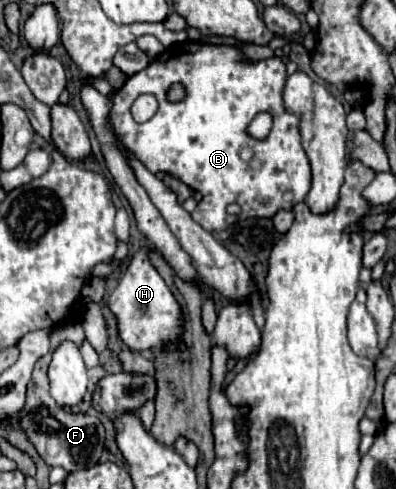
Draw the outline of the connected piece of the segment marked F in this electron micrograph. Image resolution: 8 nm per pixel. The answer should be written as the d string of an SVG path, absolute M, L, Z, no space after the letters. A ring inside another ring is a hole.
M69 322L65 326L59 326L53 332L51 352L45 354L43 358L39 358L39 362L33 368L33 376L31 376L31 382L27 388L27 404L21 412L21 428L27 432L29 440L33 442L33 446L41 454L41 458L47 462L47 466L61 466L67 472L75 472L75 470L91 468L99 462L99 456L103 452L103 442L105 442L105 430L103 430L103 424L99 422L97 416L69 414L49 394L47 368L51 362L51 354L55 350L55 346L59 346L59 342L65 342L65 340L71 340L77 346L81 346L81 342L85 340L81 322ZM53 422L55 422L55 426L53 426Z

